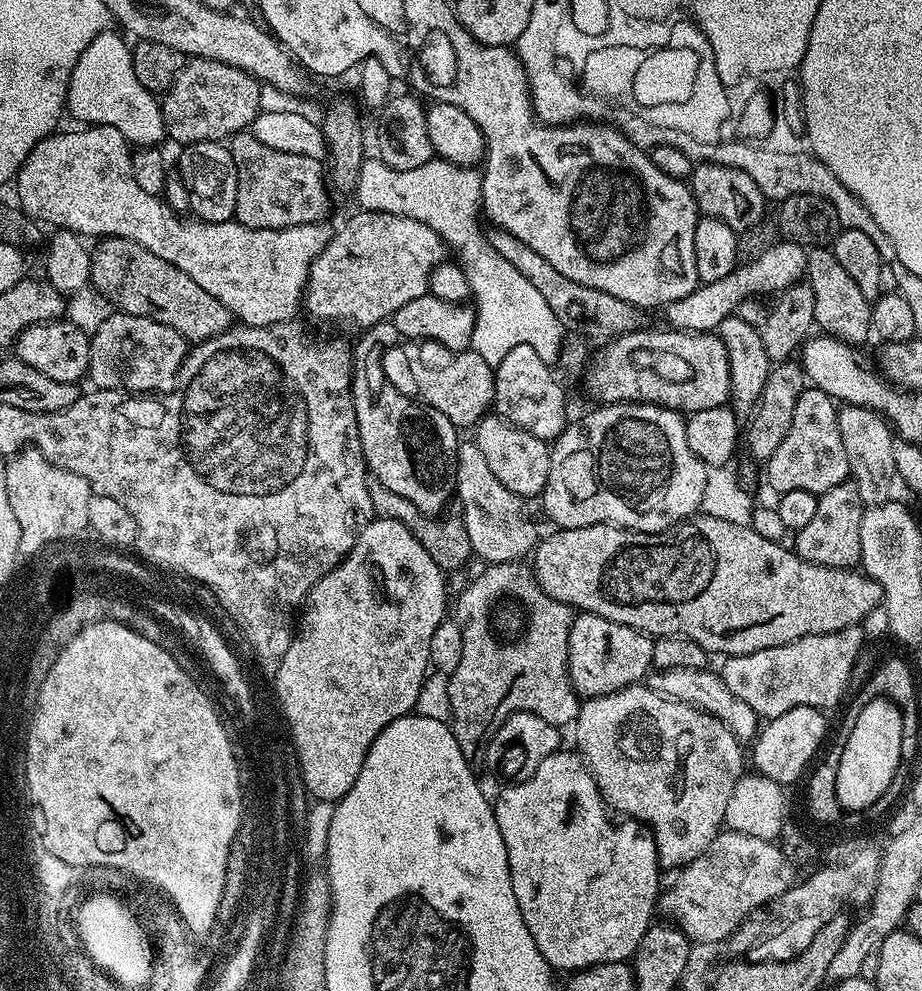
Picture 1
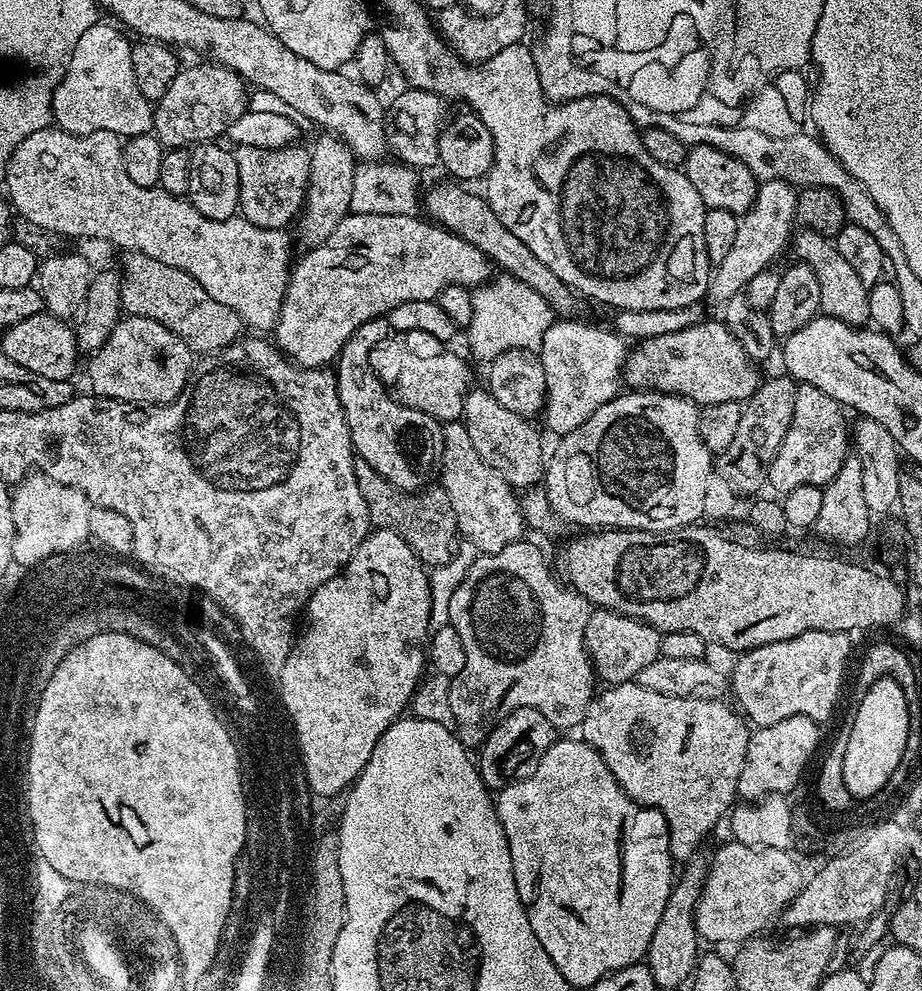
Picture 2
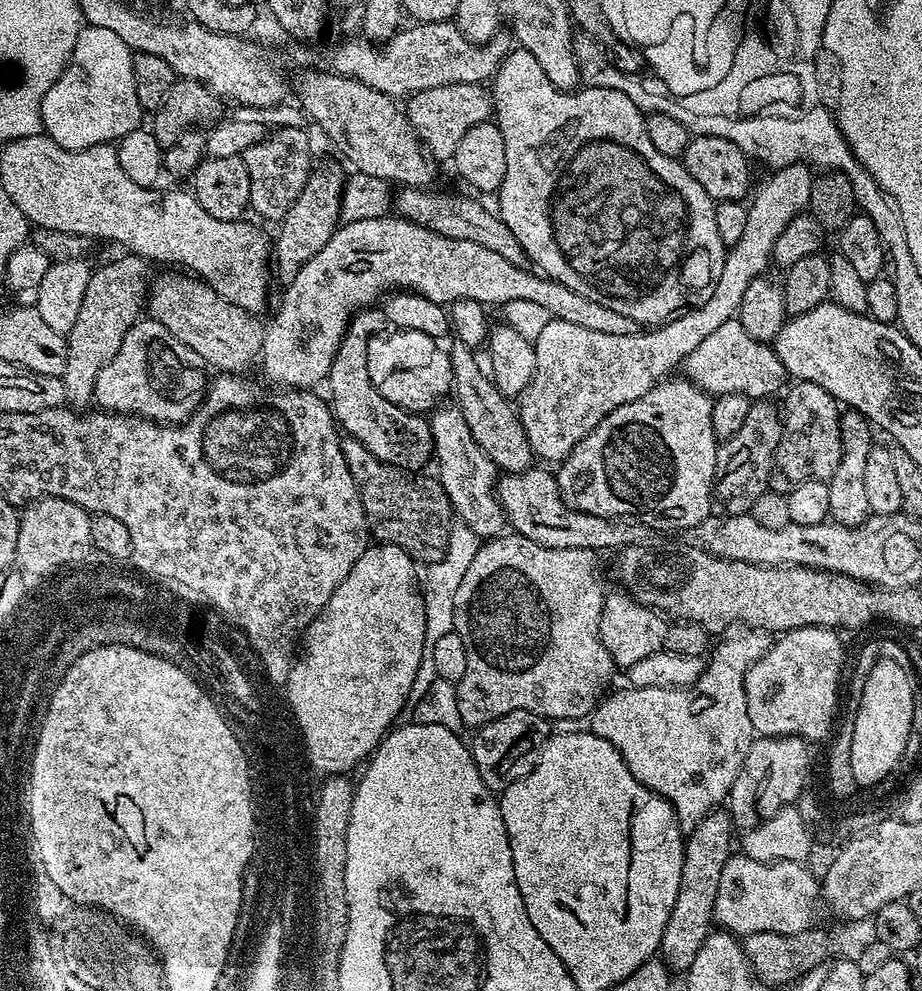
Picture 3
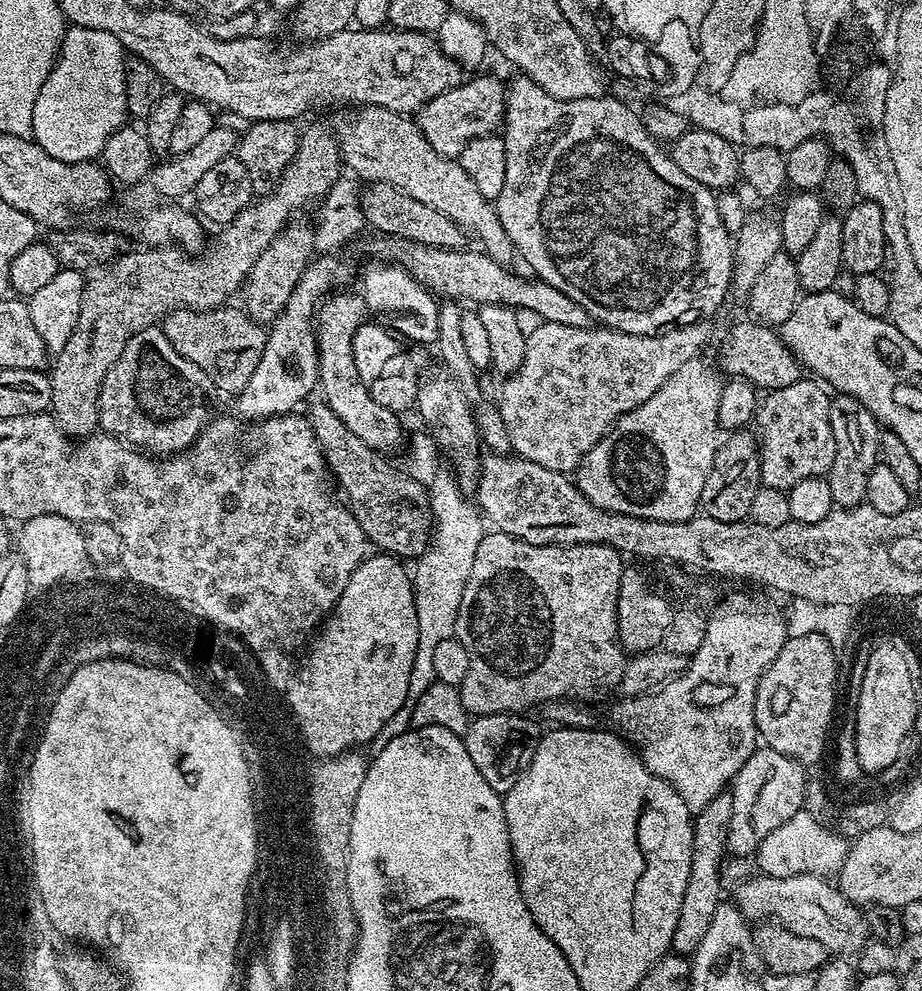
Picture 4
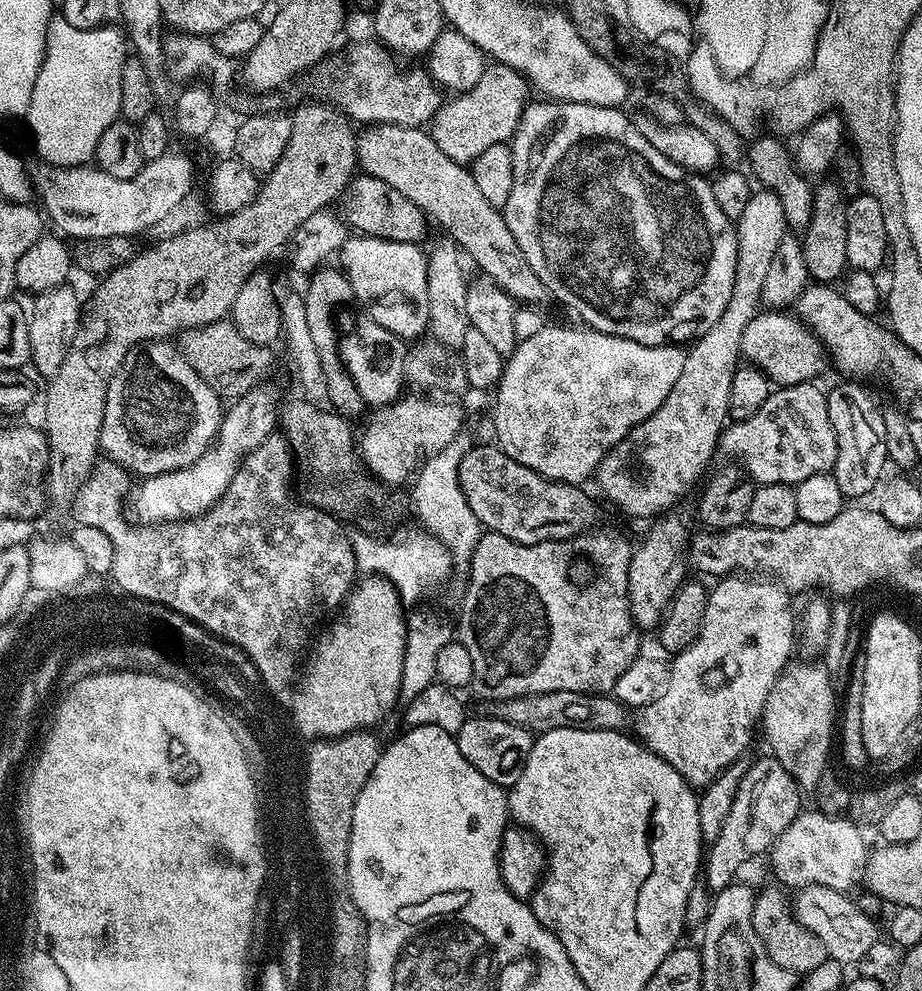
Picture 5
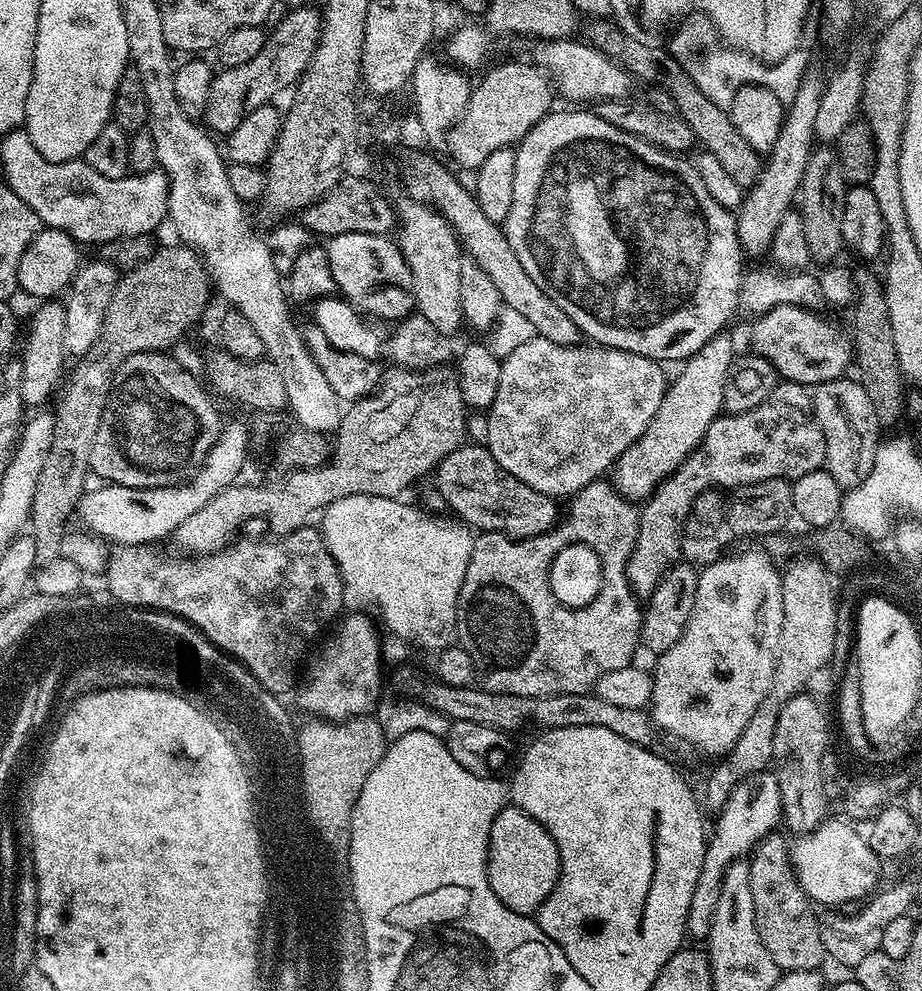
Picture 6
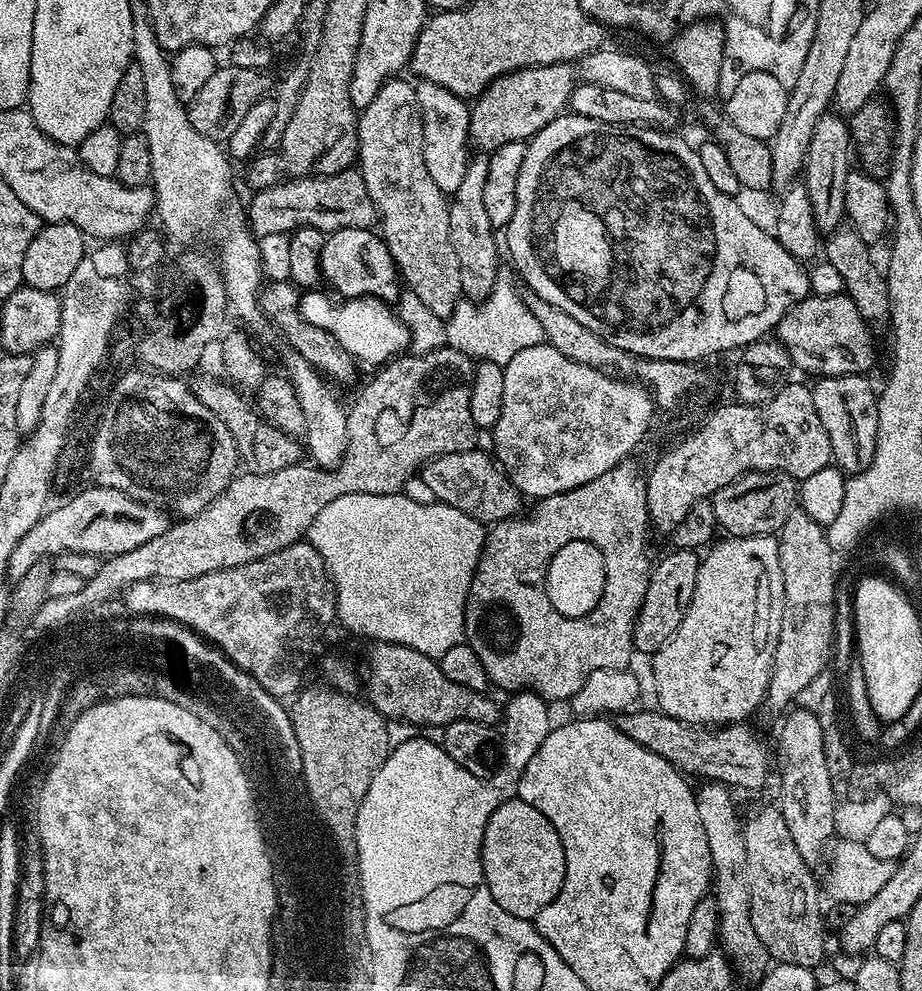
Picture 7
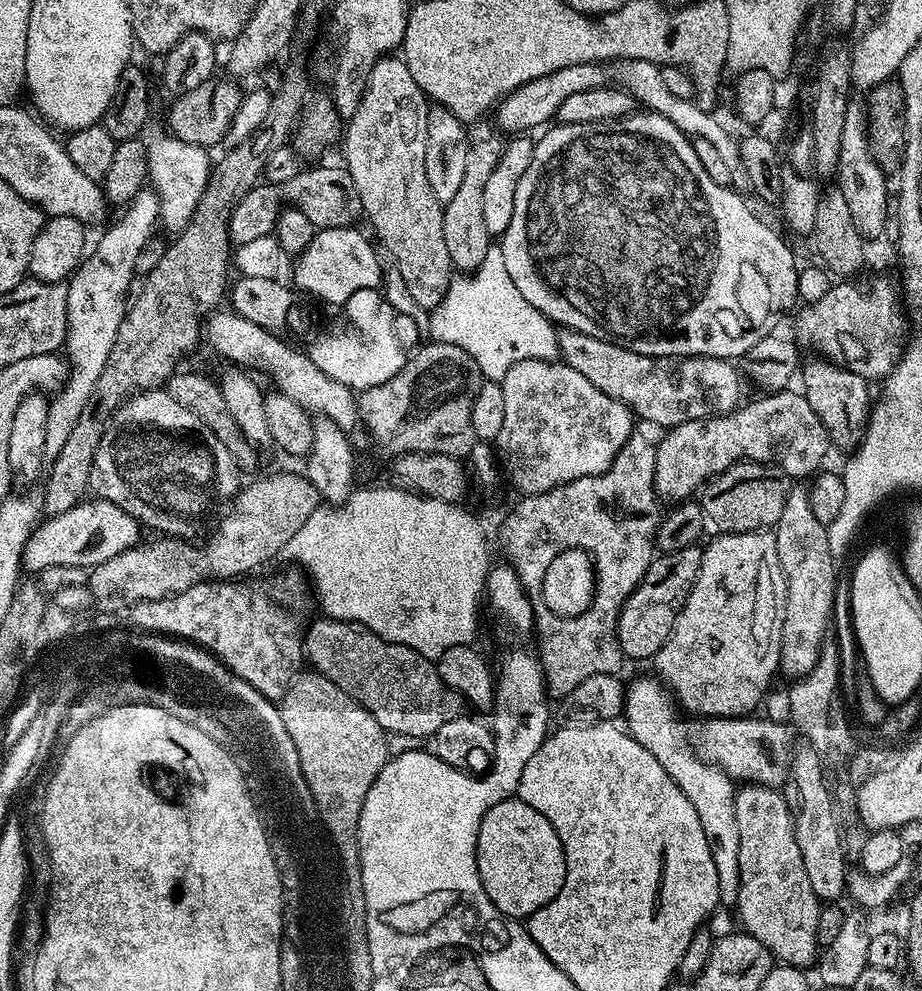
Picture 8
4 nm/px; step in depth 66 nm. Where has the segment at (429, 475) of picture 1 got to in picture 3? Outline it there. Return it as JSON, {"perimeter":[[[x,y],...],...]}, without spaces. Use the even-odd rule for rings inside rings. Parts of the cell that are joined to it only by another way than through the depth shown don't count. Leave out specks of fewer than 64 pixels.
{"perimeter":[[[376,306],[363,309],[352,317],[352,323],[348,325],[348,331],[344,333],[342,342],[336,351],[334,362],[328,371],[326,389],[328,388],[329,394],[327,393],[327,395],[330,397],[330,407],[336,417],[337,425],[351,439],[362,442],[362,446],[366,446],[366,450],[370,450],[370,454],[374,454],[374,458],[378,458],[387,464],[393,464],[396,468],[402,468],[409,474],[416,474],[419,473],[419,468],[428,459],[431,461],[434,456],[431,423],[423,415],[407,412],[404,408],[386,402],[386,398],[382,398],[380,389],[373,386],[368,377],[368,367],[366,366],[368,343],[373,336],[384,336],[389,328],[388,315]]]}

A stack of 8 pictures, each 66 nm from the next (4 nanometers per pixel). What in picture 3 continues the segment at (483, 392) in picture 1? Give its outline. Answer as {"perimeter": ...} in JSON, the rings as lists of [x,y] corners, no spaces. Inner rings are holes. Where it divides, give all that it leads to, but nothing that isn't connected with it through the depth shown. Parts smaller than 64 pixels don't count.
{"perimeter":[[[392,330],[385,336],[373,336],[368,349],[366,350],[366,366],[368,367],[368,377],[376,388],[380,389],[382,398],[394,406],[404,408],[407,412],[417,414],[428,414],[441,403],[444,395],[453,391],[452,383],[452,358],[447,351],[443,352],[440,348],[435,348],[435,343],[420,342],[416,348],[417,333],[406,332],[403,330]]]}

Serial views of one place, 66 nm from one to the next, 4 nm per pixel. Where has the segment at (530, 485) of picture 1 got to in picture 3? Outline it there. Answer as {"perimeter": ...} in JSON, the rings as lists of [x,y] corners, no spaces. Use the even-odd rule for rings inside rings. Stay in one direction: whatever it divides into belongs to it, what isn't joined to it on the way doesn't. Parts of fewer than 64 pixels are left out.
{"perimeter":[[[456,346],[456,349],[451,349],[450,355],[452,358],[454,397],[456,396],[454,404],[460,409],[462,418],[466,418],[466,422],[470,426],[470,434],[474,434],[474,442],[478,442],[478,446],[482,446],[482,450],[496,463],[496,467],[501,473],[525,472],[528,468],[533,467],[534,453],[526,434],[522,430],[522,422],[513,401],[496,389],[491,375],[485,369],[484,372],[480,369],[480,364],[476,361],[477,353],[473,349]]]}

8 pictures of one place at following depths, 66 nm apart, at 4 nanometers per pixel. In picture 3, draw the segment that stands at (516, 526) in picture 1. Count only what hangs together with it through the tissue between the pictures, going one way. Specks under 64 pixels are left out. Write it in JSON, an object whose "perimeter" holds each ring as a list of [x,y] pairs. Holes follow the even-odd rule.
{"perimeter":[[[440,406],[431,413],[432,447],[435,459],[440,459],[440,485],[452,503],[452,511],[459,523],[465,524],[478,537],[495,538],[505,531],[504,508],[498,495],[498,469],[496,463],[488,457],[474,442],[466,418],[462,418],[460,409],[455,406]]]}

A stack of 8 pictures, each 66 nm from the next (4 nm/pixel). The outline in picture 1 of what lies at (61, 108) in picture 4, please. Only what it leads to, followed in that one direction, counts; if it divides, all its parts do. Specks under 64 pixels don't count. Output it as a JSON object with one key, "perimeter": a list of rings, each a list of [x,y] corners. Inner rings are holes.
{"perimeter":[[[109,30],[103,32],[82,52],[78,62],[72,71],[72,77],[68,83],[67,115],[76,120],[84,120],[85,125],[109,124],[114,130],[122,130],[122,134],[132,146],[156,146],[166,136],[164,127],[164,110],[161,101],[138,78],[132,69],[132,48],[129,41],[119,31]]]}

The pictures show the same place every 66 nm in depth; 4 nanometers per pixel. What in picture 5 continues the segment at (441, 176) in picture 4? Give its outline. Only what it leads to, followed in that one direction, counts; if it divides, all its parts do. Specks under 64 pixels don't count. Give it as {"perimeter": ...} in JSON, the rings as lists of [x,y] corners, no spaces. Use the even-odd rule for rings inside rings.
{"perimeter":[[[373,124],[365,127],[356,138],[356,162],[359,171],[365,176],[382,178],[386,186],[394,186],[398,194],[406,194],[414,206],[424,211],[429,221],[441,224],[447,235],[481,268],[483,275],[497,284],[506,295],[524,306],[540,306],[550,293],[546,285],[530,270],[530,262],[518,250],[518,242],[514,242],[514,234],[510,234],[510,226],[506,226],[501,209],[490,206],[490,202],[480,193],[480,189],[471,171],[465,165],[454,162],[454,158],[446,158],[442,150],[438,150],[438,142],[423,127],[403,128],[397,124]]]}

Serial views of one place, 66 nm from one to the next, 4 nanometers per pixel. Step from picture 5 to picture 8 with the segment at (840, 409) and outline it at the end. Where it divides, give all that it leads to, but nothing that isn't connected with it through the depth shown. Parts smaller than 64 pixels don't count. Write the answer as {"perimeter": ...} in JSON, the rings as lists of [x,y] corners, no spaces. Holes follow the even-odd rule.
{"perimeter":[[[827,358],[816,359],[820,360],[805,359],[803,361],[802,376],[804,372],[804,388],[802,387],[802,394],[808,399],[810,406],[814,406],[814,414],[818,414],[822,426],[826,426],[826,430],[830,434],[831,443],[835,447],[837,444],[840,448],[848,448],[847,450],[855,449],[859,445],[864,434],[864,429],[870,419],[868,413],[870,408],[870,400],[868,404],[869,381],[864,380],[850,370],[846,370],[841,364],[833,364]]]}

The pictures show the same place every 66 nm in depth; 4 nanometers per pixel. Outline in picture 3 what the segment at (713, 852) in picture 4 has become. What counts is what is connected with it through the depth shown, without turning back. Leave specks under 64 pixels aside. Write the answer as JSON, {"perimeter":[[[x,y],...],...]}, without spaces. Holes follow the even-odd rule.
{"perimeter":[[[713,810],[690,833],[684,841],[684,861],[682,862],[682,882],[678,886],[678,898],[674,898],[674,910],[670,910],[670,920],[666,930],[662,930],[659,959],[668,965],[673,973],[687,973],[694,962],[694,954],[706,942],[708,933],[713,931],[712,910],[714,898],[718,896],[718,882],[722,878],[722,866],[733,855],[732,814],[727,810]]]}

